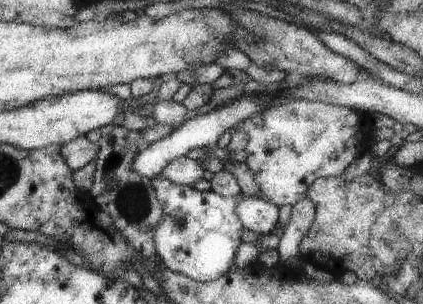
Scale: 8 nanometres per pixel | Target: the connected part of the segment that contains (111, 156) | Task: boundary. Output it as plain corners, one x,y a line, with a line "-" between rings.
124,126
112,127
112,131
100,136
96,144
98,153
94,159
93,182
88,193
92,204
111,217
112,226
128,246
142,258
154,258
153,229
161,216
161,205
151,188
150,180
130,169
132,157
148,144
139,131
128,130

